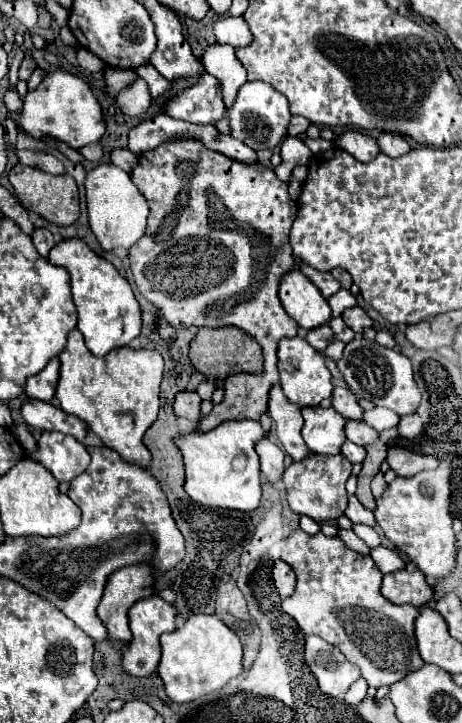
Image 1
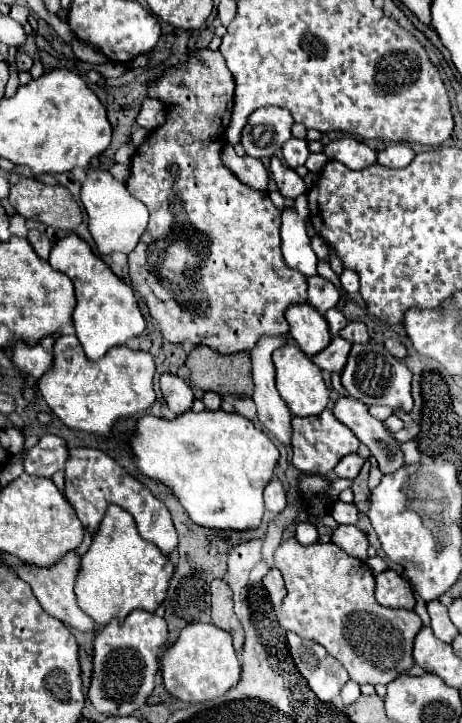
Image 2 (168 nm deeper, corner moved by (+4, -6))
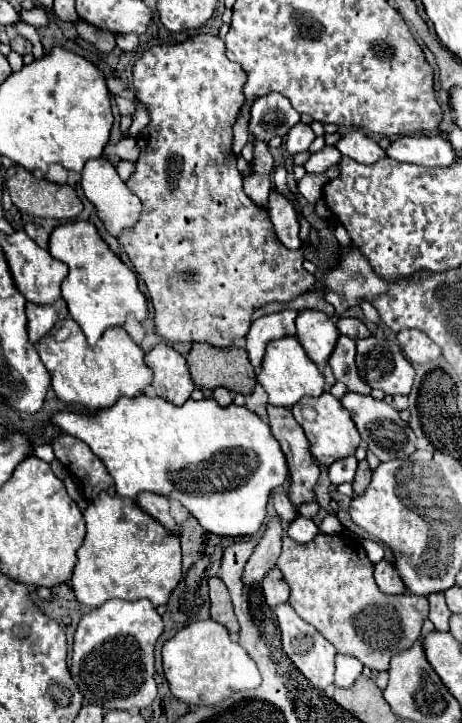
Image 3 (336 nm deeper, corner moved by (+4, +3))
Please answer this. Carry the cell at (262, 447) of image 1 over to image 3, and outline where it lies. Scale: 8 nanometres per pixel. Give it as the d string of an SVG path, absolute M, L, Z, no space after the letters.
M275 493L273 503L275 503L275 513L279 515L279 519L283 523L291 523L297 517L297 507L293 507L293 503L291 503L291 499L287 495Z

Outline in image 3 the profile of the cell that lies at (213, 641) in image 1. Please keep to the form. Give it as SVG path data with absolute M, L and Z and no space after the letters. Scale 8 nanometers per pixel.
M195 621L187 627L183 627L181 631L177 631L177 635L173 639L169 639L163 645L163 671L165 677L169 681L169 691L173 693L175 699L183 701L185 705L217 705L219 701L231 697L237 691L243 689L255 689L261 685L261 675L259 669L255 665L255 661L247 655L247 651L229 639L229 631L217 623L217 621Z

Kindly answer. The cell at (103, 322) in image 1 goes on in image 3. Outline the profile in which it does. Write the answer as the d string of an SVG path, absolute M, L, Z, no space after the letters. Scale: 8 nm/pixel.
M69 221L55 227L49 237L49 253L69 267L69 275L61 285L63 299L67 301L69 315L83 329L89 345L95 345L105 329L123 325L127 317L135 317L137 321L147 319L147 299L139 291L135 273L109 249L93 223Z

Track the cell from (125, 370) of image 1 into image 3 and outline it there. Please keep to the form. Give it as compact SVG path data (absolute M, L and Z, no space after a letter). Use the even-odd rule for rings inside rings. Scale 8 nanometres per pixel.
M63 319L37 345L41 361L53 379L53 391L65 403L79 403L89 411L111 407L121 395L135 397L151 383L153 373L145 365L145 353L131 341L123 327L113 327L91 347L73 319ZM67 329L67 337L59 339L59 331Z

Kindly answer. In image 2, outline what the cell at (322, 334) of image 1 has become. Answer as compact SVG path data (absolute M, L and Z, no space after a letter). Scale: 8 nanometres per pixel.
M337 336L331 340L331 346L327 346L327 350L321 350L319 354L315 354L315 358L311 358L321 370L327 372L341 372L347 360L347 354L351 350L351 342L347 342L345 338Z

